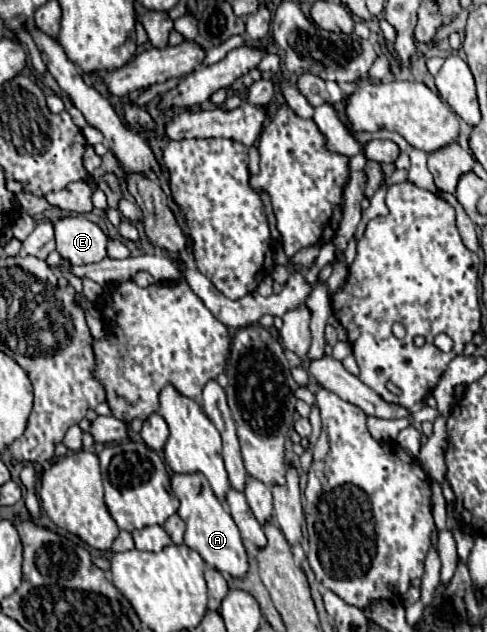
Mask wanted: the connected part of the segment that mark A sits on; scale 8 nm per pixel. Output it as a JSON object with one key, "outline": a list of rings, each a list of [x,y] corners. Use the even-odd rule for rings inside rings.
{"outline":[[[173,474],[171,476],[171,488],[175,488],[175,496],[179,498],[179,516],[185,520],[185,544],[193,550],[197,550],[207,566],[229,572],[233,578],[245,578],[249,570],[249,560],[245,554],[245,546],[241,540],[241,534],[227,512],[227,508],[215,498],[211,492],[211,486],[207,484],[207,478],[203,474]]]}

